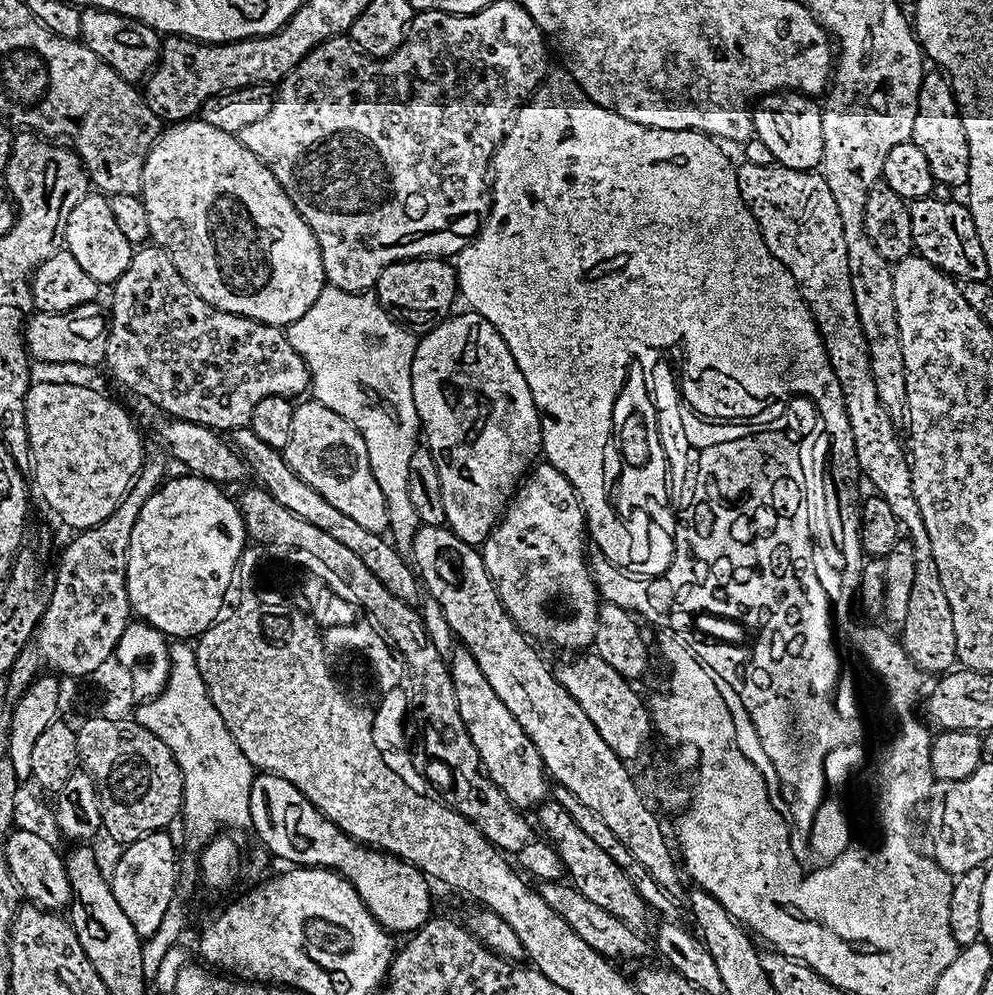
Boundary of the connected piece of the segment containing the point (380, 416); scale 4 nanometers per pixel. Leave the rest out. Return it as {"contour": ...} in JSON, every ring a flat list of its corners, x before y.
{"contour":[[331,286,324,287,314,306,310,306,310,310,302,314,302,318,298,318,286,328,290,346,294,346,294,350,308,364,311,395,342,418,349,420,362,434,374,482,378,482,379,488,382,489,382,498,386,498,387,531,390,533,390,540,405,558,412,555,416,529,421,525,414,510,414,502,410,502,408,485,410,454,414,454,418,446,416,432,418,436,420,416,416,413,412,393,412,359,416,353,417,341,414,336,412,340,407,330,409,331,399,319,394,318,393,313,380,305,375,295,347,292]]}

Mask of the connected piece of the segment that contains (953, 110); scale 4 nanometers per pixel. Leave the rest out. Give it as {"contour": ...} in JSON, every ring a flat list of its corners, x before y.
{"contour":[[925,71,920,83,918,110,914,118,911,143,916,144,918,150,922,150,922,154,926,154,937,185,949,184,952,188,960,189,967,185,970,150,964,129,964,118,960,115,960,108,956,105,956,96,952,92,951,83,943,71]]}

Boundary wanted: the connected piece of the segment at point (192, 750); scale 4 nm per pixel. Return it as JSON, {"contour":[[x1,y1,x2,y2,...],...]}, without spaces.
{"contour":[[178,640,171,645,169,652,172,666,167,687,152,699,145,699,135,709,134,719,137,724,146,726,154,735,162,738,162,742,166,742,166,746,170,746,170,750,176,756,178,766,184,773,184,806,182,809,184,832,197,846,200,846,211,840,221,830,236,830,232,828,244,827,247,829,251,825,250,790,254,769,246,758,246,754,242,754,242,750,234,742,220,709,214,706,214,702,208,696,208,684,197,664,195,647,189,641]]}

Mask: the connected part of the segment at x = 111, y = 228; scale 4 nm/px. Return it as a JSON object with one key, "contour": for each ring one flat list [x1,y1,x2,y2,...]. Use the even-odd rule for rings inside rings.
{"contour":[[104,194,92,195,84,195,78,206,70,210,70,218,64,231,63,247,70,254,74,254,78,266,82,266,82,270,86,270,86,274,90,274,90,278,94,278,97,285,112,286,130,266,134,246,126,238,126,234,122,234,118,222,114,220,111,199]]}

